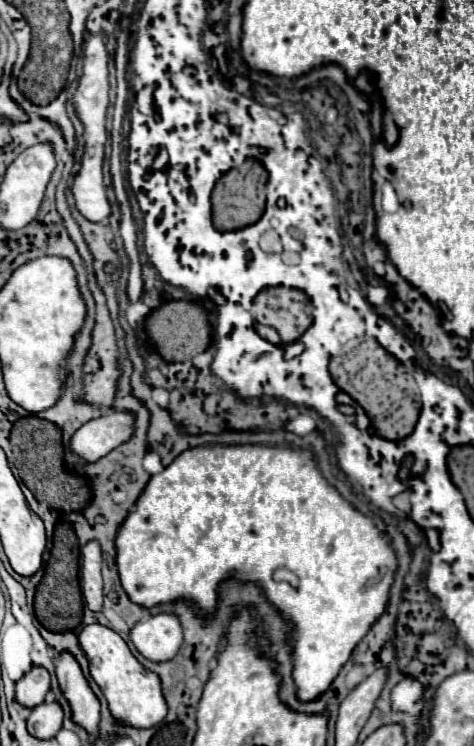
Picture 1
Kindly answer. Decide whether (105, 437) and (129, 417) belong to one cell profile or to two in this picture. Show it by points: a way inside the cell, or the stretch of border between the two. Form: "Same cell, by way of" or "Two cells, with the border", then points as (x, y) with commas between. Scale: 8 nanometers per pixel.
Same cell, by way of (116, 425)

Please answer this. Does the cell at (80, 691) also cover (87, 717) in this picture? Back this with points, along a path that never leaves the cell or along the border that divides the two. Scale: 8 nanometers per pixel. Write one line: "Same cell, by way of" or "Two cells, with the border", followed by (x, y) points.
Same cell, by way of (87, 704)

